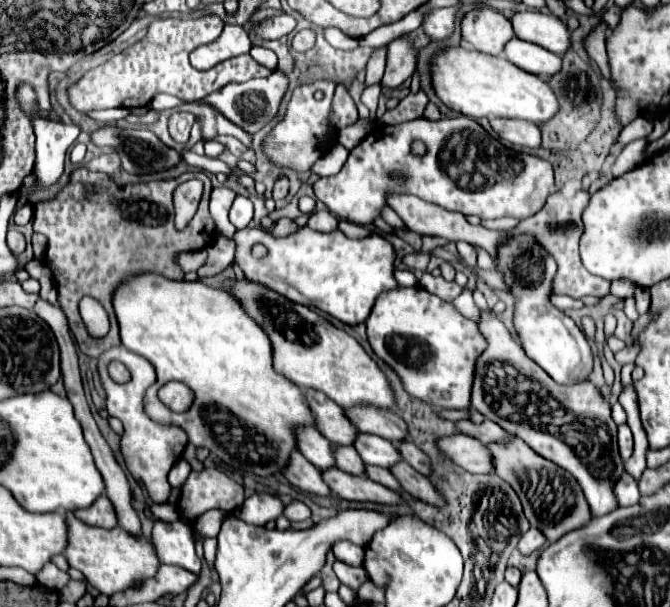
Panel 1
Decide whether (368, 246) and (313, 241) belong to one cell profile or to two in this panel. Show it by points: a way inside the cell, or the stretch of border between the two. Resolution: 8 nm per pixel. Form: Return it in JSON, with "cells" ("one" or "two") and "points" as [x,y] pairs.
{"cells":"one","points":[[364,262],[326,257]]}

